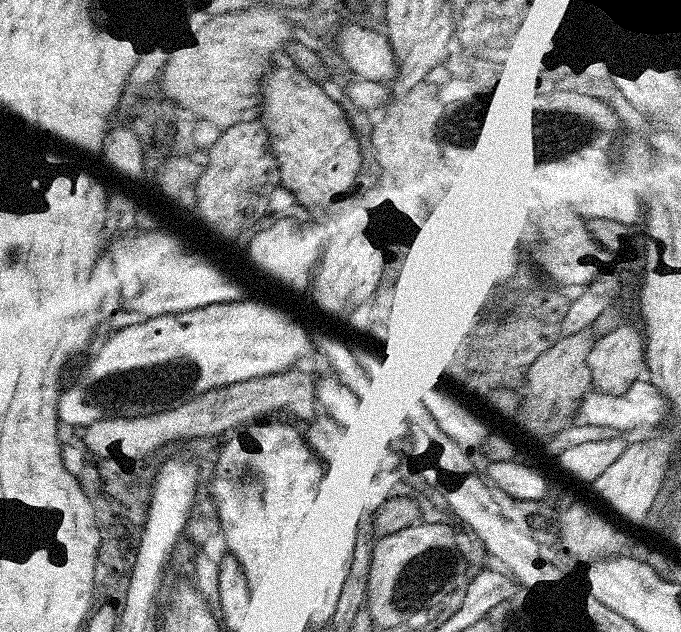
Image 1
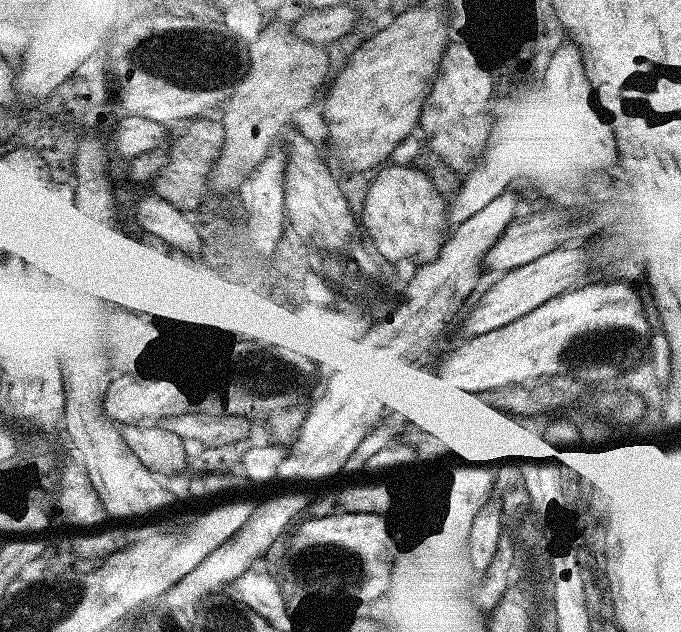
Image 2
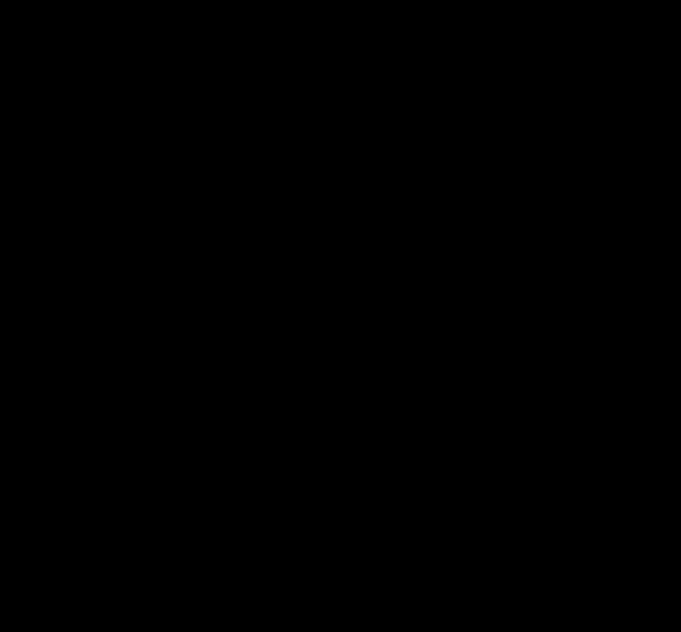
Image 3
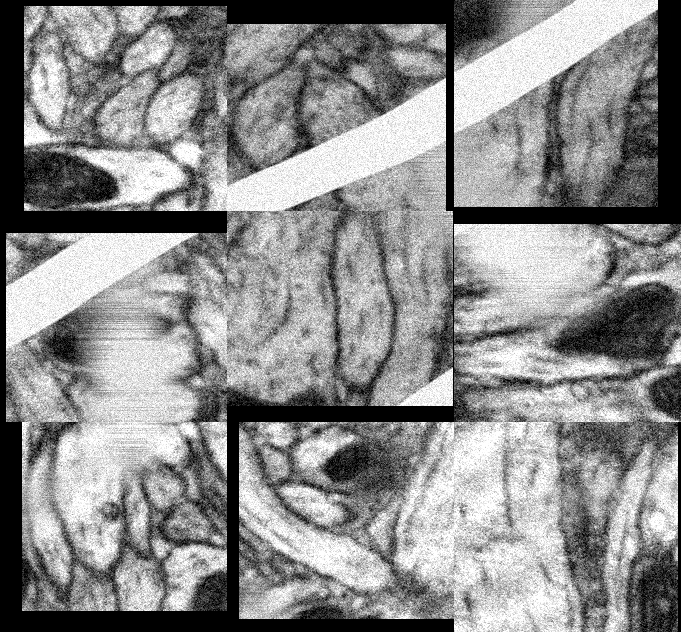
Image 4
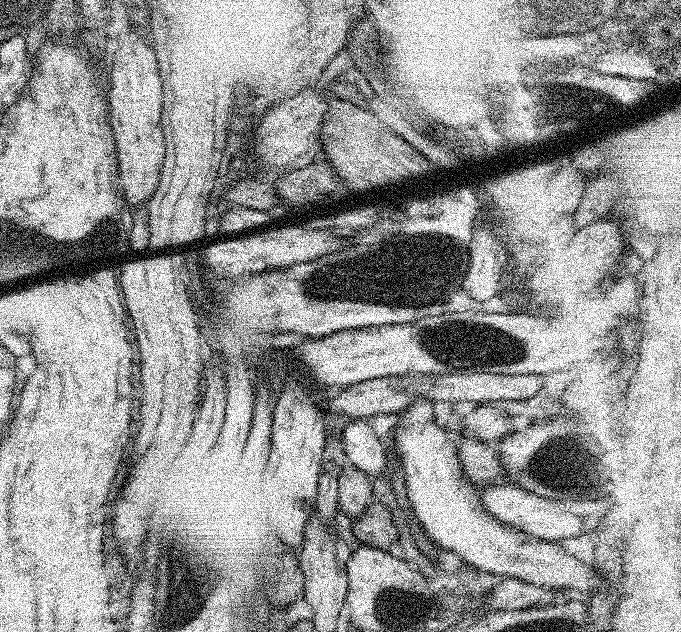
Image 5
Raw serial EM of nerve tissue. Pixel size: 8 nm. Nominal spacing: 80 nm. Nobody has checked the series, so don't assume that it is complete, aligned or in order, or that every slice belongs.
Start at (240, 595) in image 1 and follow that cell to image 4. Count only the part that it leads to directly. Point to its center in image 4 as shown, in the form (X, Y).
(46, 535)

